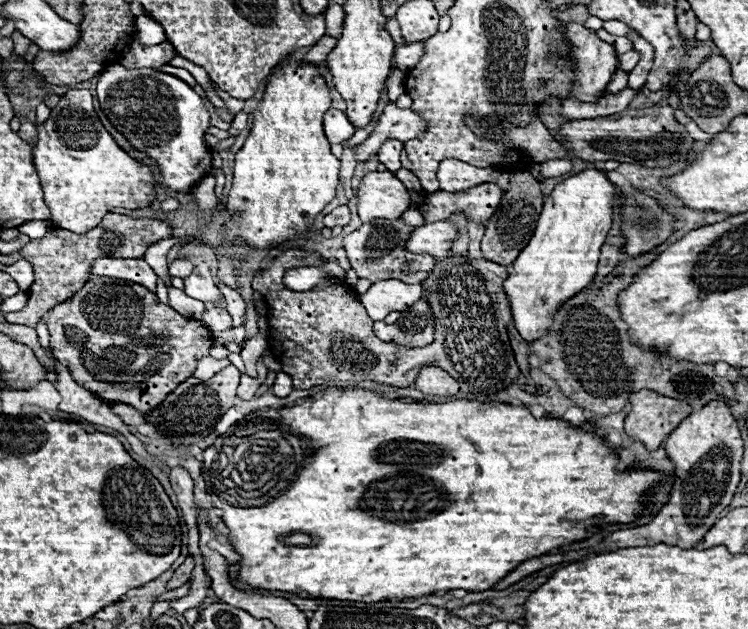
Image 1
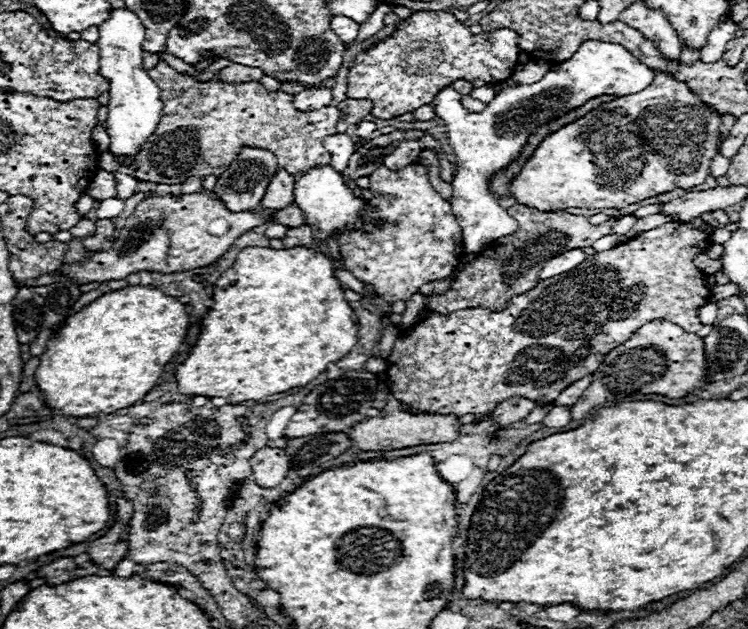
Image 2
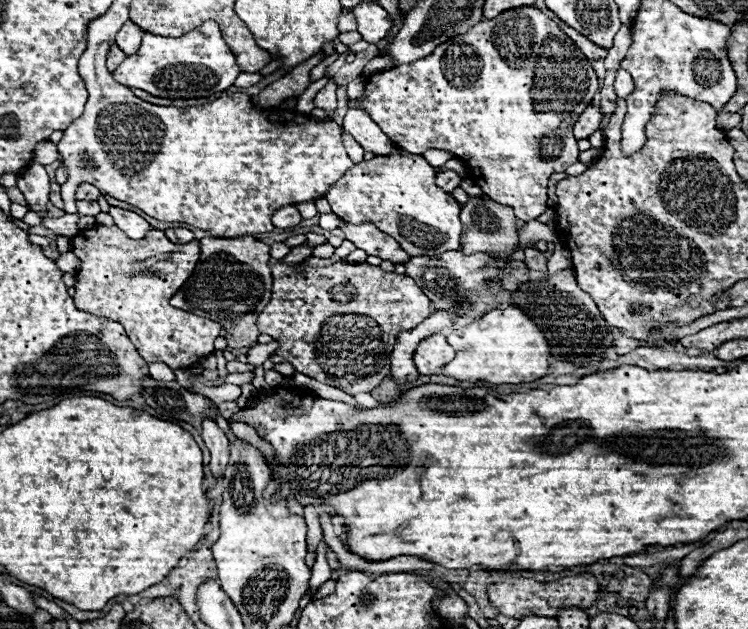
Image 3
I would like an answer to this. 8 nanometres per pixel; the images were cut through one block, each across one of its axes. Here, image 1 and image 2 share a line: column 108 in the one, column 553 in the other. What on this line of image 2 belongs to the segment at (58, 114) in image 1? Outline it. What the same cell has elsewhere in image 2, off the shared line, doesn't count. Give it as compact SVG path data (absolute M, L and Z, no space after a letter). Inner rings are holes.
M656 72L654 82L636 94L620 96L610 104L602 104L594 112L550 134L526 162L522 172L510 184L512 198L540 212L556 212L564 208L624 208L646 198L654 198L672 190L688 190L706 180L712 158L718 152L718 114L708 108L694 92L664 72Z

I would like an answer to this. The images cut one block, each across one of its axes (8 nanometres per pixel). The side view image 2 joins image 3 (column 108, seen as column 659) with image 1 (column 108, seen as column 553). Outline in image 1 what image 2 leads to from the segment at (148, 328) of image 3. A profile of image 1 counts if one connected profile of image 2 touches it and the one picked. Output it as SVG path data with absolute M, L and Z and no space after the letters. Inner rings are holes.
M90 276L78 294L66 300L66 304L52 308L48 332L54 358L68 368L78 386L100 396L102 400L124 402L140 412L150 412L180 382L190 378L196 370L196 362L202 356L208 356L212 348L212 334L200 320L180 316L170 306L160 304L156 294L146 292L140 284L108 276Z

